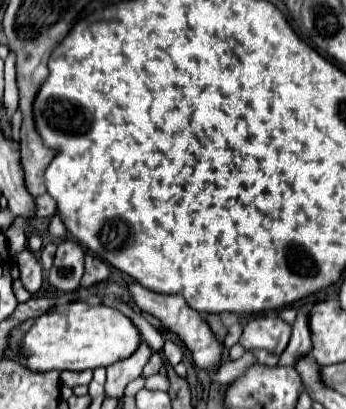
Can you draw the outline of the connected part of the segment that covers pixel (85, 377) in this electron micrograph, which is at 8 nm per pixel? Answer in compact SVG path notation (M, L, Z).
M85 370L85 372L61 372L61 382L69 388L75 388L79 384L89 384L93 378L93 372L91 370Z

